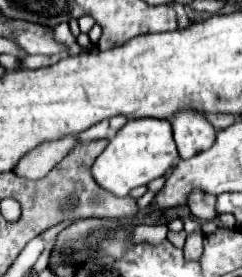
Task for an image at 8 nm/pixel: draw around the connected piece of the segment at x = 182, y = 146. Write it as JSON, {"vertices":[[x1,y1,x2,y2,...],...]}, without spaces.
{"vertices":[[179,112,171,118,171,124,179,156,183,160,193,158,195,154,211,148,215,142,215,128,207,122,205,114,201,112]]}

